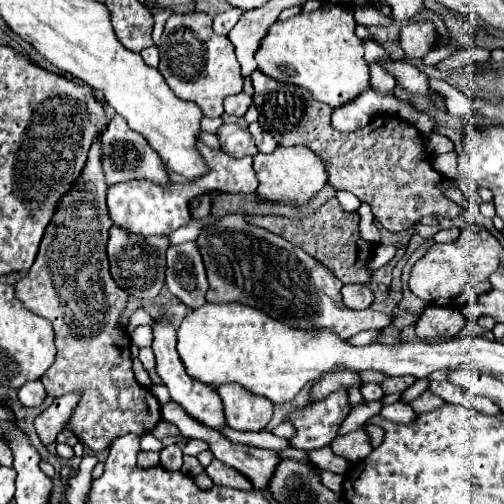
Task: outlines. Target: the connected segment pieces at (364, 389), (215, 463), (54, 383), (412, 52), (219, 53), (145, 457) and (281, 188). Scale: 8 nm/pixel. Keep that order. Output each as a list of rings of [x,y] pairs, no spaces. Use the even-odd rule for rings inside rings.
[[[370,382],[370,384],[362,384],[362,386],[360,386],[360,392],[362,392],[362,396],[364,396],[364,400],[366,400],[366,402],[380,400],[380,398],[384,396],[384,394],[382,394],[380,384],[374,384],[374,382]]]
[[[212,460],[212,464],[206,468],[206,472],[214,480],[214,484],[218,484],[218,486],[236,488],[236,490],[252,490],[252,484],[246,476],[242,476],[234,468],[222,464],[220,460]]]
[[[100,130],[90,146],[82,174],[56,204],[32,268],[16,284],[22,304],[54,326],[58,356],[52,370],[44,374],[42,384],[54,398],[82,390],[68,430],[96,454],[126,432],[150,432],[160,420],[158,400],[134,380],[130,338],[118,324],[128,294],[110,276],[106,244],[112,220],[106,206],[106,190]]]
[[[422,20],[422,22],[410,22],[408,26],[402,28],[402,38],[400,46],[406,52],[406,56],[412,58],[422,58],[432,50],[436,42],[436,32],[432,22]]]
[[[194,12],[190,16],[172,16],[160,38],[160,66],[158,70],[166,78],[168,86],[184,100],[196,102],[204,116],[222,116],[222,100],[230,94],[242,92],[240,64],[234,54],[234,46],[228,36],[220,36],[212,30],[212,18],[208,14]]]
[[[140,452],[138,454],[138,466],[140,468],[150,468],[160,464],[160,452]]]
[[[278,146],[272,154],[256,154],[254,170],[260,182],[256,188],[258,202],[286,202],[296,208],[308,204],[328,180],[324,168],[320,168],[320,160],[316,158],[316,154],[304,146]]]

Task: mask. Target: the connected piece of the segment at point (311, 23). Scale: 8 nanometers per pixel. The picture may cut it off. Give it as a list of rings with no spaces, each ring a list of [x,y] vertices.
[[[339,6],[329,10],[316,10],[314,16],[310,12],[300,12],[284,22],[276,20],[268,28],[266,36],[260,40],[260,46],[256,50],[258,70],[274,80],[308,88],[308,90],[312,90],[316,100],[320,100],[332,108],[338,108],[340,104],[354,100],[356,94],[360,94],[370,84],[370,72],[368,72],[368,64],[364,60],[364,48],[362,48],[362,42],[356,38],[355,28],[356,22],[353,14],[340,14]]]

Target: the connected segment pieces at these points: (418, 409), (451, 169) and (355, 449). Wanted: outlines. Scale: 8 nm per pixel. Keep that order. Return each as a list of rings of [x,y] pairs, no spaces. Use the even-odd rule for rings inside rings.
[[[424,390],[424,392],[422,392],[418,398],[414,398],[410,404],[412,404],[412,408],[414,408],[416,414],[422,414],[422,412],[432,412],[432,410],[440,408],[440,406],[444,404],[444,400],[440,400],[440,396],[436,396],[434,392]]]
[[[446,152],[446,154],[440,154],[434,158],[434,170],[440,172],[442,176],[454,180],[458,178],[458,154],[456,152]]]
[[[362,428],[356,432],[336,437],[331,447],[336,455],[340,455],[347,461],[364,460],[364,456],[368,456],[368,452],[372,452],[372,446]]]

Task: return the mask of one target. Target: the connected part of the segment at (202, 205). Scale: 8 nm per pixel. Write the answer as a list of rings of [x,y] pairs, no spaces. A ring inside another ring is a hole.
[[[202,194],[190,202],[190,214],[192,218],[206,218],[210,214],[210,198],[208,194]]]

